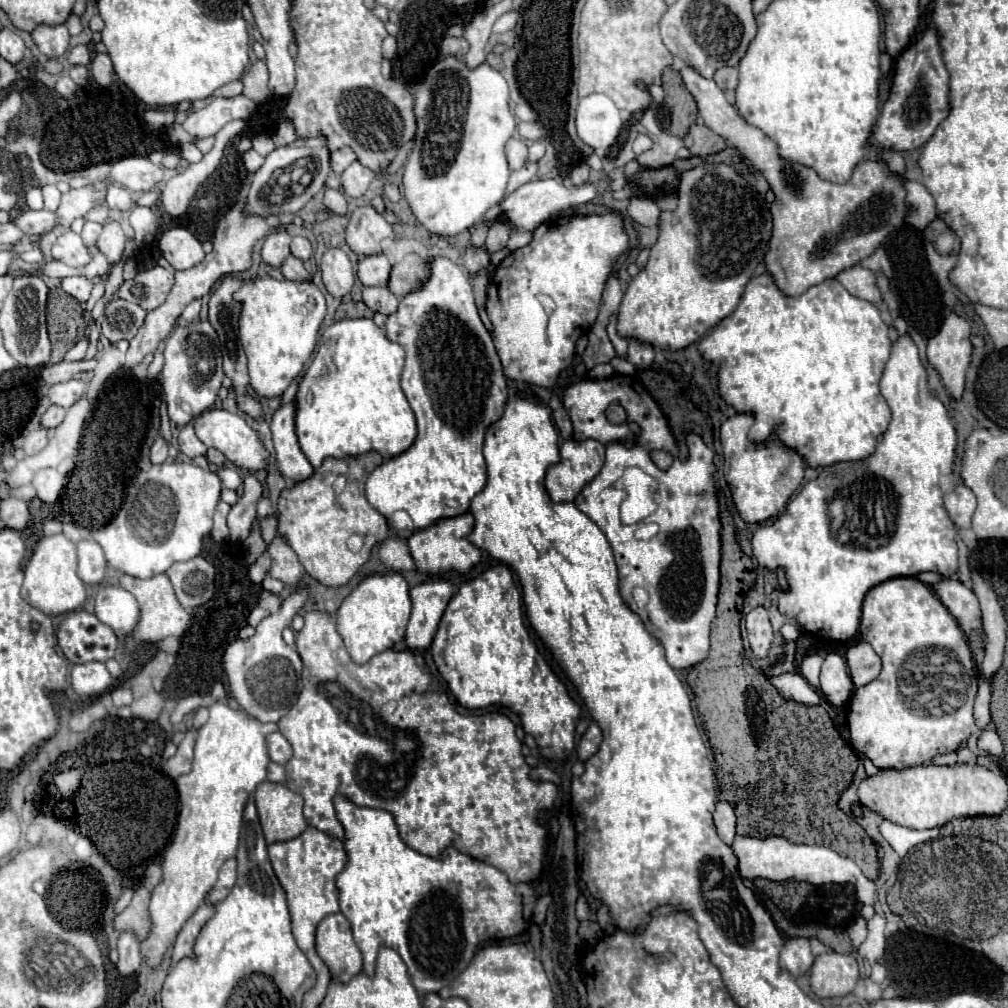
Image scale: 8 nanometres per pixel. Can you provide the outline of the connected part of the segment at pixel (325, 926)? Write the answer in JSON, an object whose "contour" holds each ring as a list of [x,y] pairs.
{"contour":[[[332,913],[316,927],[316,953],[330,969],[332,979],[348,983],[362,971],[362,955],[354,943],[348,919],[342,913]]]}

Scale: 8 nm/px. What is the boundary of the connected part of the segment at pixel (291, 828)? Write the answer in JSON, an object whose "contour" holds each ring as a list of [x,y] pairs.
{"contour":[[[262,781],[256,787],[254,795],[260,825],[268,845],[294,839],[308,827],[302,815],[304,799],[298,793],[290,791],[286,785]]]}

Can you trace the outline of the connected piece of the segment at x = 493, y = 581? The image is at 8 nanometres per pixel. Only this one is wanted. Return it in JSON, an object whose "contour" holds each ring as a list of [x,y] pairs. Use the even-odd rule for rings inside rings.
{"contour":[[[496,565],[476,577],[474,581],[464,583],[458,593],[450,599],[444,617],[440,621],[438,633],[430,645],[434,665],[442,679],[448,683],[448,689],[456,701],[466,709],[484,709],[488,705],[504,705],[514,711],[528,735],[538,743],[538,749],[544,757],[556,761],[566,761],[574,749],[574,727],[580,717],[580,707],[568,697],[566,687],[552,673],[544,657],[538,653],[536,645],[530,641],[528,631],[522,623],[520,611],[520,591],[514,585],[512,573],[506,565]]]}

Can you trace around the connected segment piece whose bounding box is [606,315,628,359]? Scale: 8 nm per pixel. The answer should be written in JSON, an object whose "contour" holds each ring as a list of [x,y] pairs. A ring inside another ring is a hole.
{"contour":[[[616,315],[610,317],[610,323],[608,323],[608,329],[606,329],[606,331],[608,331],[608,339],[612,341],[612,345],[614,345],[614,349],[616,349],[616,355],[622,357],[622,359],[626,359],[628,341],[616,333]]]}

